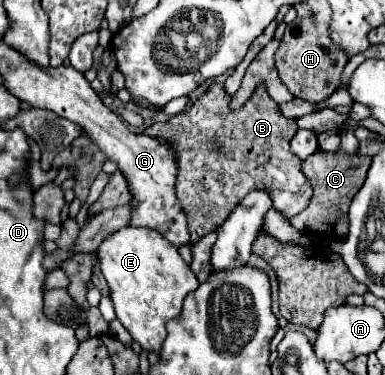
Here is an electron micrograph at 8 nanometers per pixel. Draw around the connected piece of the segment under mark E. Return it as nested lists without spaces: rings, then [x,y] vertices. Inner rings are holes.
[[[134,226],[120,228],[108,236],[98,246],[98,258],[102,274],[110,286],[116,318],[142,346],[142,350],[160,354],[166,340],[166,322],[180,316],[184,298],[188,292],[198,288],[198,280],[190,266],[158,232]]]

